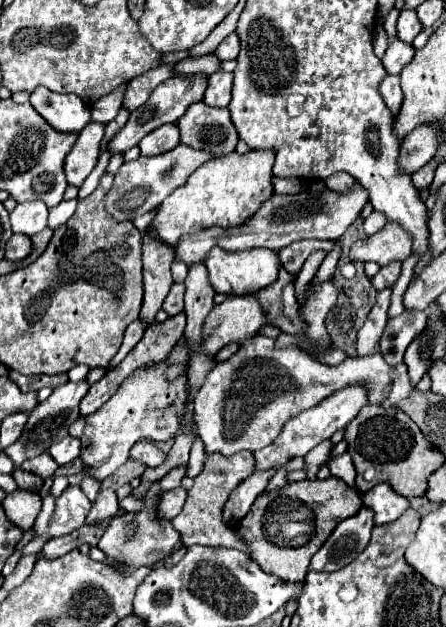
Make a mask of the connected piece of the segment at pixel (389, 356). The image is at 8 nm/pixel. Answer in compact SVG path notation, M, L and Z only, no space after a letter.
M405 310L403 314L389 318L383 330L383 336L379 340L379 350L385 362L389 366L401 364L407 346L425 328L427 328L427 316L421 316L421 312L415 312L415 310Z

